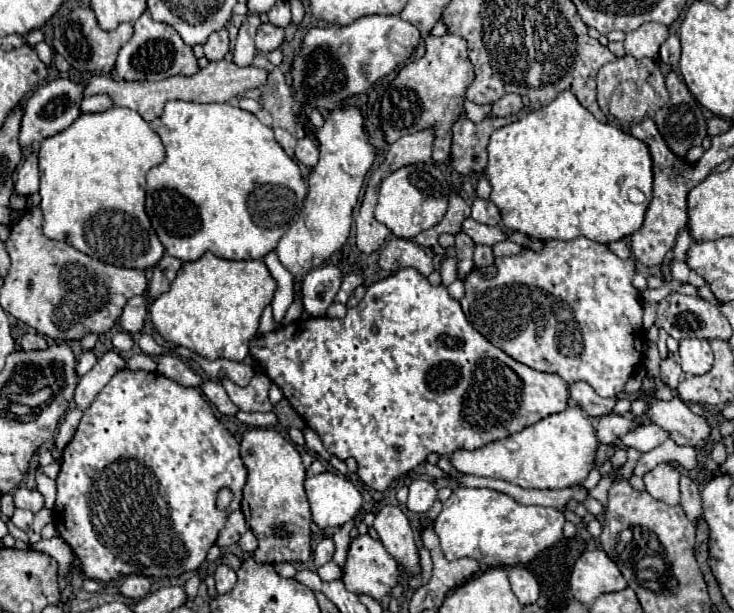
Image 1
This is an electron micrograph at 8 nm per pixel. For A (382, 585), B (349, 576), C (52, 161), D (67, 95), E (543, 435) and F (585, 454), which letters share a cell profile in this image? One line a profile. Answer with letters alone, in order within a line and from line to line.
A B
C
D
E F

